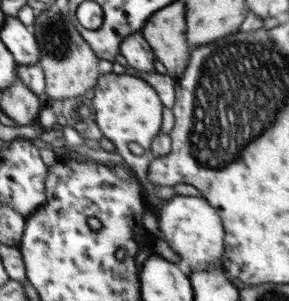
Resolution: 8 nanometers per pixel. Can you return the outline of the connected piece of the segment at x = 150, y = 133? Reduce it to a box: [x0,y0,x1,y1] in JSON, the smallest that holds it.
[92,71,164,210]

